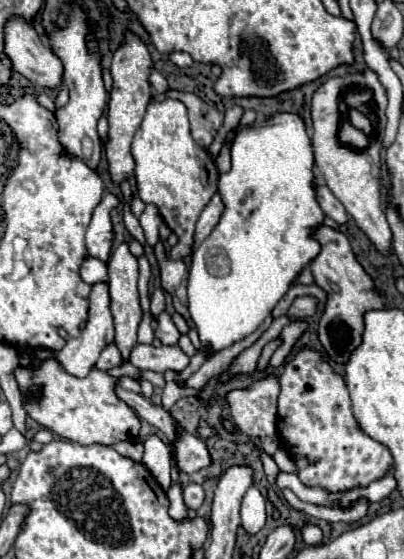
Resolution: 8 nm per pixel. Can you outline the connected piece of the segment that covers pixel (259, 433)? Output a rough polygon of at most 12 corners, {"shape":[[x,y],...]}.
{"shape":[[279,381],[231,391],[237,427],[255,439],[277,431]]}

